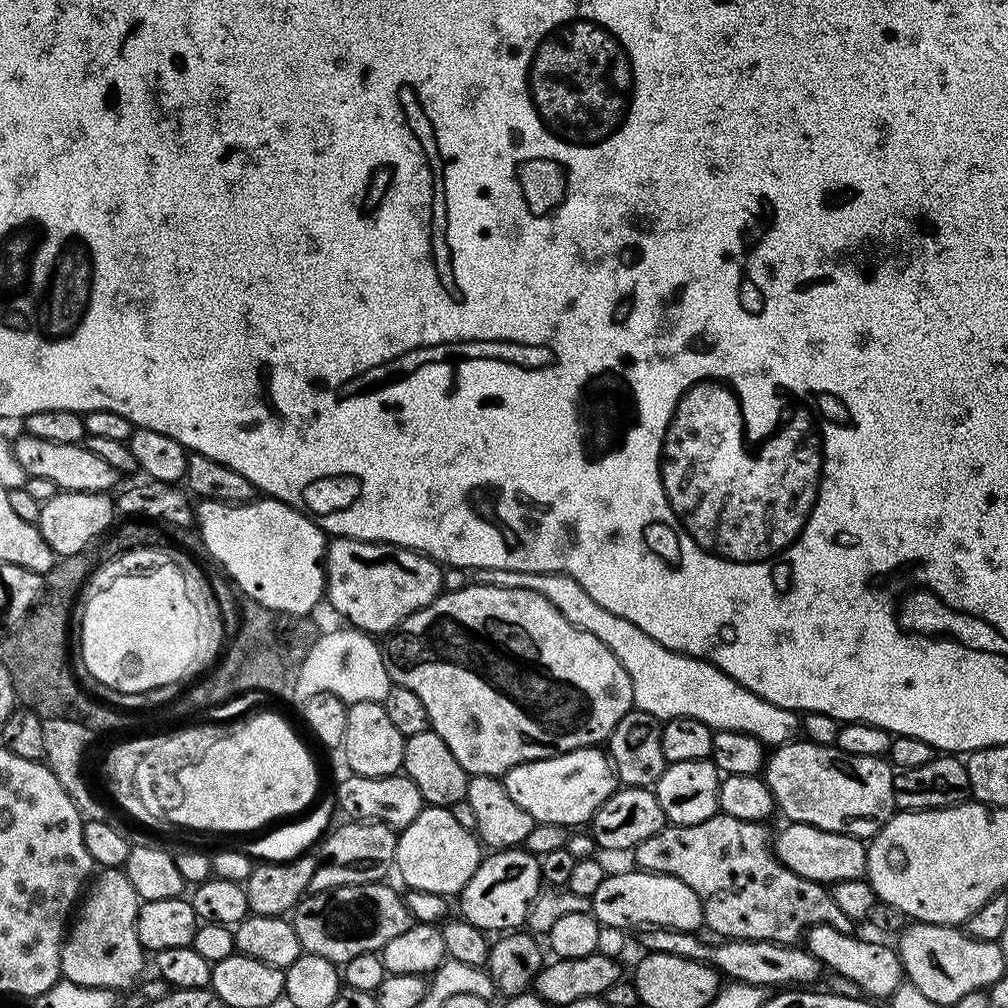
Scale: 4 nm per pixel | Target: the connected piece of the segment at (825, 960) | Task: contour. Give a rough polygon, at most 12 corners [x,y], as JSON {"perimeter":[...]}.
{"perimeter":[[815,924],[806,948],[868,998],[905,983],[895,947]]}

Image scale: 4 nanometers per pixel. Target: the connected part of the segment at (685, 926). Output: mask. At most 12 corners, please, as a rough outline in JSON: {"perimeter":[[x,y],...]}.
{"perimeter":[[661,872],[605,875],[591,913],[600,925],[693,933],[702,902]]}

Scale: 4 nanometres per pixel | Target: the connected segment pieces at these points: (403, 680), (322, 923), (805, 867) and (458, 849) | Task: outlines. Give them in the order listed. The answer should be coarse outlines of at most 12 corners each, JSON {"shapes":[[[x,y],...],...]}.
{"shapes":[[[472,582],[391,683],[474,776],[603,745],[630,674],[545,596]],[[388,882],[305,895],[301,949],[337,966],[414,923]],[[788,822],[774,855],[831,886],[868,867],[863,839]],[[426,806],[396,837],[413,892],[455,897],[482,859],[451,808]]]}

